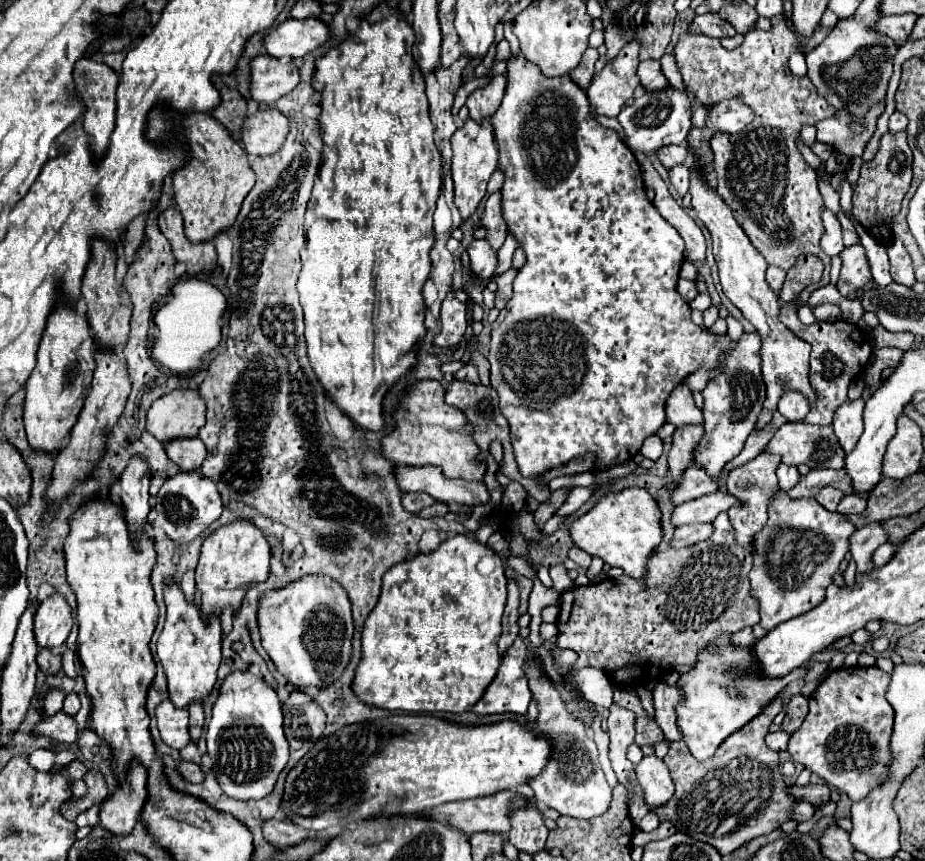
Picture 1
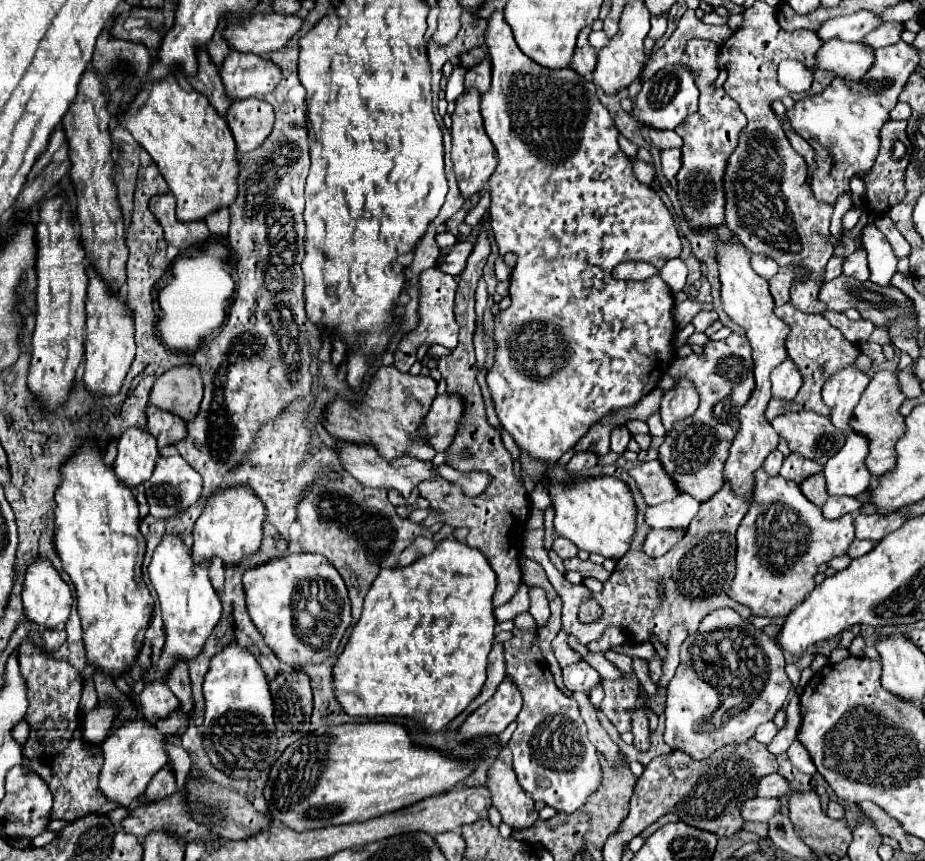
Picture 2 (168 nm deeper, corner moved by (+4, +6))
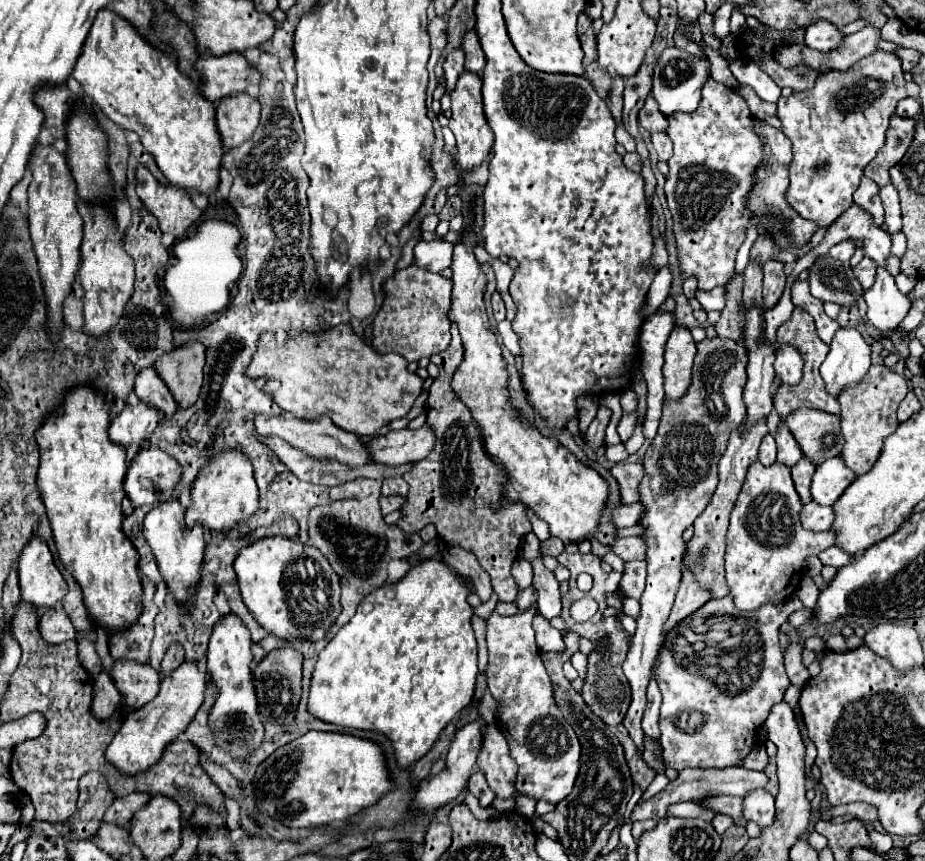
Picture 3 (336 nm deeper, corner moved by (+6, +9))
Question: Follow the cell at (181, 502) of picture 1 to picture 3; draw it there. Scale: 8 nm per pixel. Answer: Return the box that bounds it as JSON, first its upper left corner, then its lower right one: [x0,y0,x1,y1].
[124,448,182,506]

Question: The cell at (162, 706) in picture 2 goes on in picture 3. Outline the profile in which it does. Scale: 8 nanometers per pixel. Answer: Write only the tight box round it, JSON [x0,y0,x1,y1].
[112,660,160,710]

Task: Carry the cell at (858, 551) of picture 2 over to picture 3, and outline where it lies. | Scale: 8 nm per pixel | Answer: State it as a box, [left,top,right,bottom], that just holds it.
[818,546,854,568]

